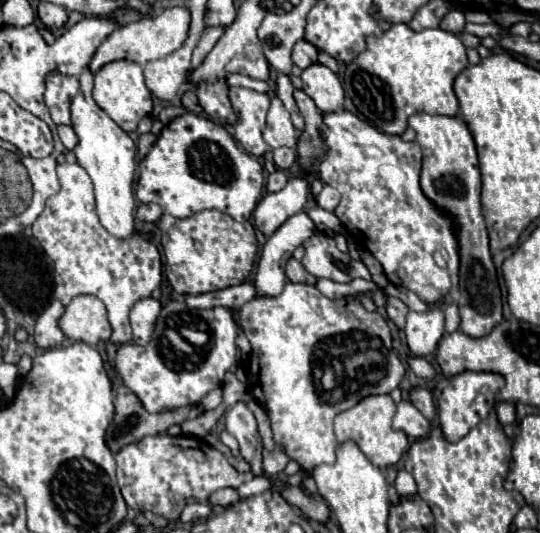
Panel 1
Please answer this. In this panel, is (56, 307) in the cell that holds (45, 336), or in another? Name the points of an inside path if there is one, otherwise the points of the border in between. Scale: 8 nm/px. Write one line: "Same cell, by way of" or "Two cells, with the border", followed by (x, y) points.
Same cell, by way of (46, 321)

